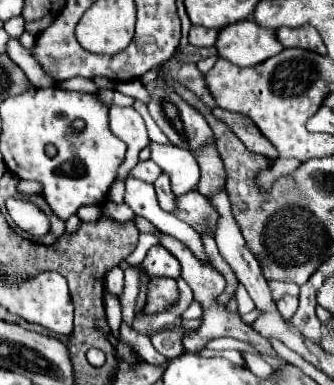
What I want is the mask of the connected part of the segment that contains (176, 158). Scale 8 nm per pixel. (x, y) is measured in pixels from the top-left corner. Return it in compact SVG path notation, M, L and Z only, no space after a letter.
M151 143L151 159L167 171L171 181L171 191L181 197L189 193L199 183L199 167L187 149L175 145Z

